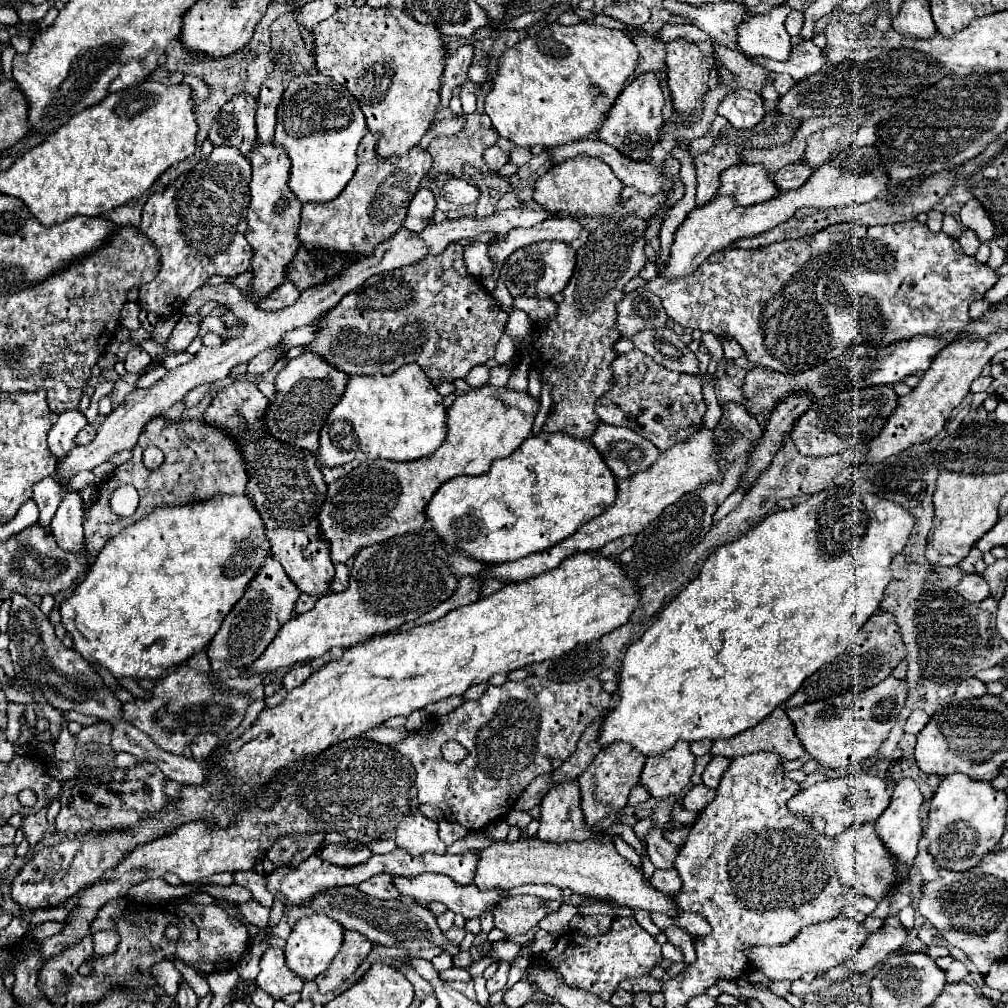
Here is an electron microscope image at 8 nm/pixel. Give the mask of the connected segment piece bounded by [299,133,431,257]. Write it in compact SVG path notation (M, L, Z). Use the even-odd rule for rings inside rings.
M367 133L357 149L357 171L343 193L331 203L307 203L301 209L299 239L303 247L323 247L325 251L339 251L341 255L369 255L379 243L387 241L403 227L407 207L419 189L421 179L431 169L431 155L421 147L401 157L377 157L377 135Z

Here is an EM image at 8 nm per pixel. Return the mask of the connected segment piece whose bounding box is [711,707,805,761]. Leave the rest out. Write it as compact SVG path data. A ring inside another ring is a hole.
M777 707L769 717L765 717L759 725L743 731L725 741L713 741L711 753L727 759L735 759L741 755L773 751L781 755L785 761L793 761L803 757L805 749L793 731L793 723L789 721L783 707Z

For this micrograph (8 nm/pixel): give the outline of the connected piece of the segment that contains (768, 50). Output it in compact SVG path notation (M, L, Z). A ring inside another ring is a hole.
M783 3L767 13L749 17L739 25L737 45L747 57L767 57L775 61L787 61L791 55L791 37L785 31L783 19L791 13L791 7Z

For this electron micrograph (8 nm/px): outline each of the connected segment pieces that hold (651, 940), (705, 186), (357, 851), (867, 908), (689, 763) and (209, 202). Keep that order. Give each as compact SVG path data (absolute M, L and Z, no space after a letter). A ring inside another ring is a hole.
M617 917L613 919L607 933L595 937L579 935L577 931L561 935L553 949L549 949L547 953L539 953L539 959L549 971L561 975L567 987L583 989L597 995L601 1001L609 1001L621 981L629 977L651 975L651 969L657 967L657 963L663 959L663 953L661 943L657 943L657 939L649 935L633 917Z
M719 141L705 155L695 159L697 163L697 207L709 203L719 189L719 173L739 163L739 145Z
M347 843L347 845L327 845L319 851L319 857L323 861L329 861L333 865L339 867L353 867L359 863L365 863L371 857L371 851L365 845L355 845L355 843Z
M855 895L855 897L853 897L853 905L855 905L857 911L869 915L869 913L877 907L877 901L871 899L871 897L865 897L865 895Z
M679 741L671 751L653 755L645 761L641 773L641 785L653 799L681 795L691 783L695 755L689 751L687 741Z
M215 147L209 157L203 157L195 167L181 173L171 187L163 193L155 193L143 207L143 217L139 233L143 233L159 251L159 275L139 287L139 307L153 311L159 317L171 317L185 305L187 297L199 289L207 279L219 277L237 277L249 269L251 247L245 241L247 229L247 205L249 205L249 181L251 181L251 163L235 147Z

